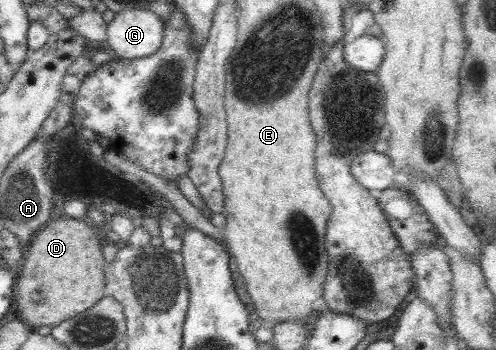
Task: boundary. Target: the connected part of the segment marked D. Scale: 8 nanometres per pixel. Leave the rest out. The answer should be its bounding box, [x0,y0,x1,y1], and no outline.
[16,216,107,331]

